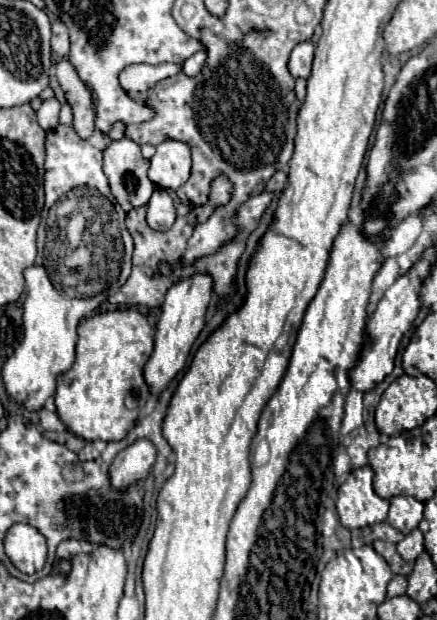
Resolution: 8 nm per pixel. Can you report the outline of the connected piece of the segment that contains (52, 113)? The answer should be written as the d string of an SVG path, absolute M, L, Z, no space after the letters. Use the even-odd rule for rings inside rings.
M50 98L50 100L42 102L40 110L36 112L38 124L40 124L44 130L56 128L56 126L58 126L58 112L60 112L60 102L58 102L56 98Z

